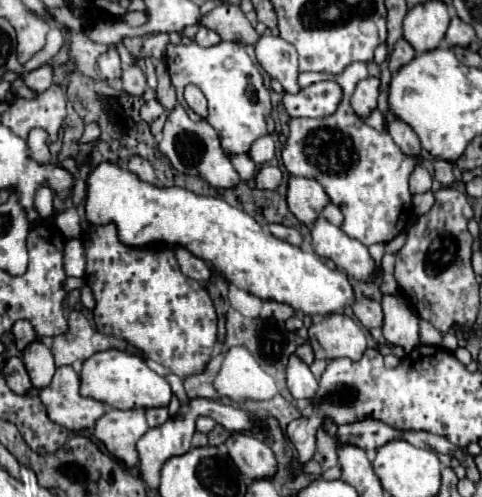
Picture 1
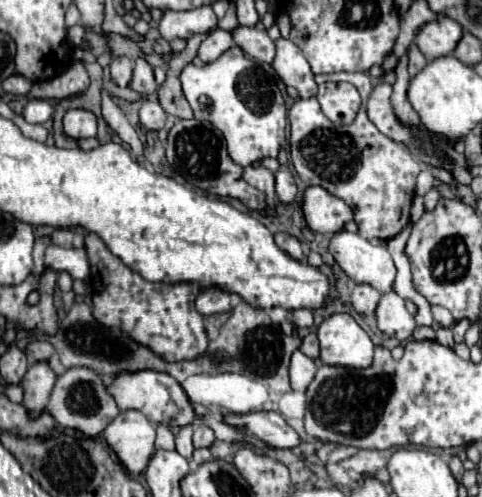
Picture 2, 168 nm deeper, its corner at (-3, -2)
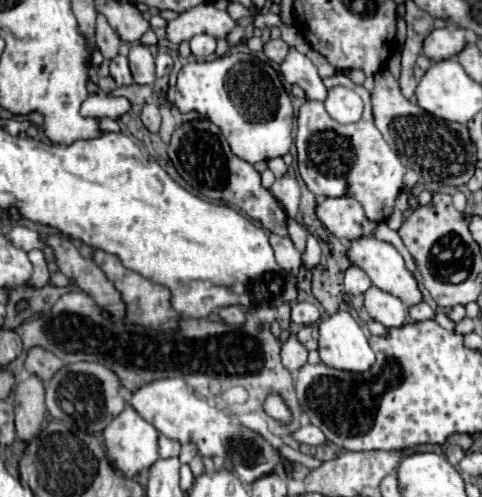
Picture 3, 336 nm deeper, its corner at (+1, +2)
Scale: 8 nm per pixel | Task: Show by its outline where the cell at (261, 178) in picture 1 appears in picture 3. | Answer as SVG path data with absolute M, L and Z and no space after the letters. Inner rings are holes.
M289 174L281 176L275 180L275 184L271 186L271 194L279 200L279 204L283 206L285 214L289 218L297 216L297 206L299 206L299 184L295 178L291 178Z

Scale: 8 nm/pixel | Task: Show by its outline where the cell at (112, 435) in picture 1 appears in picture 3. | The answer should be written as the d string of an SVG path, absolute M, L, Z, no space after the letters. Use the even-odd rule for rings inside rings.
M125 406L125 410L103 430L107 454L127 478L133 478L141 470L147 470L159 458L159 436L161 432L155 430L149 422L145 422L131 406Z

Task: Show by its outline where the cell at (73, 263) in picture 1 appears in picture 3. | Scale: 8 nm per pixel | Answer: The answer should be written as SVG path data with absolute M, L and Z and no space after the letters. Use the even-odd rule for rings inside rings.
M15 226L7 232L7 236L11 236L11 240L15 240L17 248L23 248L25 252L29 252L33 248L39 248L39 250L43 250L47 262L55 262L53 248L45 242L45 238L37 230L29 230L25 226Z

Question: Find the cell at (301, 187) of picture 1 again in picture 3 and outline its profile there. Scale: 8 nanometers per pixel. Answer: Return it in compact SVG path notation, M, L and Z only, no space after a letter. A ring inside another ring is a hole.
M351 196L319 198L315 214L321 224L341 240L353 240L371 234L377 228L375 222L369 222L365 218L361 204Z

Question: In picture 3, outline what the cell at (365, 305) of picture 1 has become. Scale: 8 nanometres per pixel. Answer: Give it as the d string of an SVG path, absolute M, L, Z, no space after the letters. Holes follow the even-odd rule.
M349 266L345 272L345 292L357 296L357 294L365 294L369 288L371 288L369 276L363 270Z

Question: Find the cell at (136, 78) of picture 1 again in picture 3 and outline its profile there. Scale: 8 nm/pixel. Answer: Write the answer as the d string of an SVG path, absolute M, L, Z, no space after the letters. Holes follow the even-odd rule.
M135 44L129 52L129 66L133 74L133 82L137 84L153 84L155 82L155 62L153 54L147 46Z

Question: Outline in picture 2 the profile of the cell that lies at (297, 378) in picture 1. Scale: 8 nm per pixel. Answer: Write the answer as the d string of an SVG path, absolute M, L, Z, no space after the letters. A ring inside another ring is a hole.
M295 350L291 356L291 366L289 366L289 376L291 376L291 388L305 392L311 380L315 378L315 364L309 356L305 356L301 350Z

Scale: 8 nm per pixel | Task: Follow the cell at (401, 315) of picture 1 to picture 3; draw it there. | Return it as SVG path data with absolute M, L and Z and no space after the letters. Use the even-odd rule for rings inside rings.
M375 286L365 292L365 310L375 322L387 328L399 328L405 324L407 306L393 294L387 294Z

